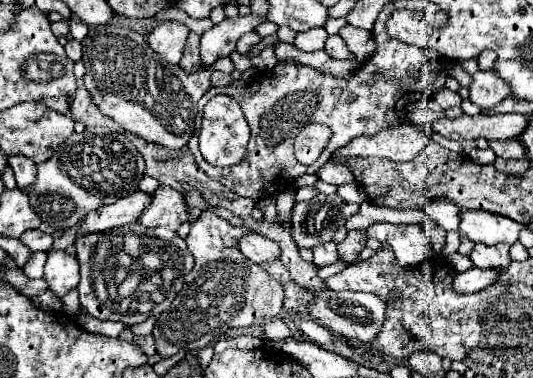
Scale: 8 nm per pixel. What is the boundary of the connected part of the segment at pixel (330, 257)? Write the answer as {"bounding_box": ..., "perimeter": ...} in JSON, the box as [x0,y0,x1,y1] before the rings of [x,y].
{"bounding_box":[313,242,337,266],"perimeter":[[[325,242],[325,244],[317,244],[313,248],[313,262],[317,266],[329,266],[333,262],[337,262],[337,250],[335,250],[335,242]]]}

